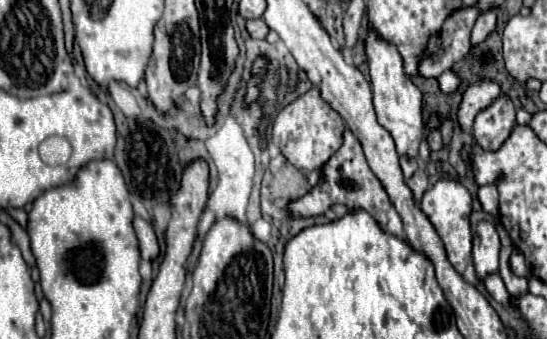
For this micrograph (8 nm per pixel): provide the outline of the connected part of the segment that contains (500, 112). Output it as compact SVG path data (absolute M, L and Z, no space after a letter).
M497 98L487 110L479 112L473 126L475 142L489 152L495 152L515 128L515 106L509 98Z

